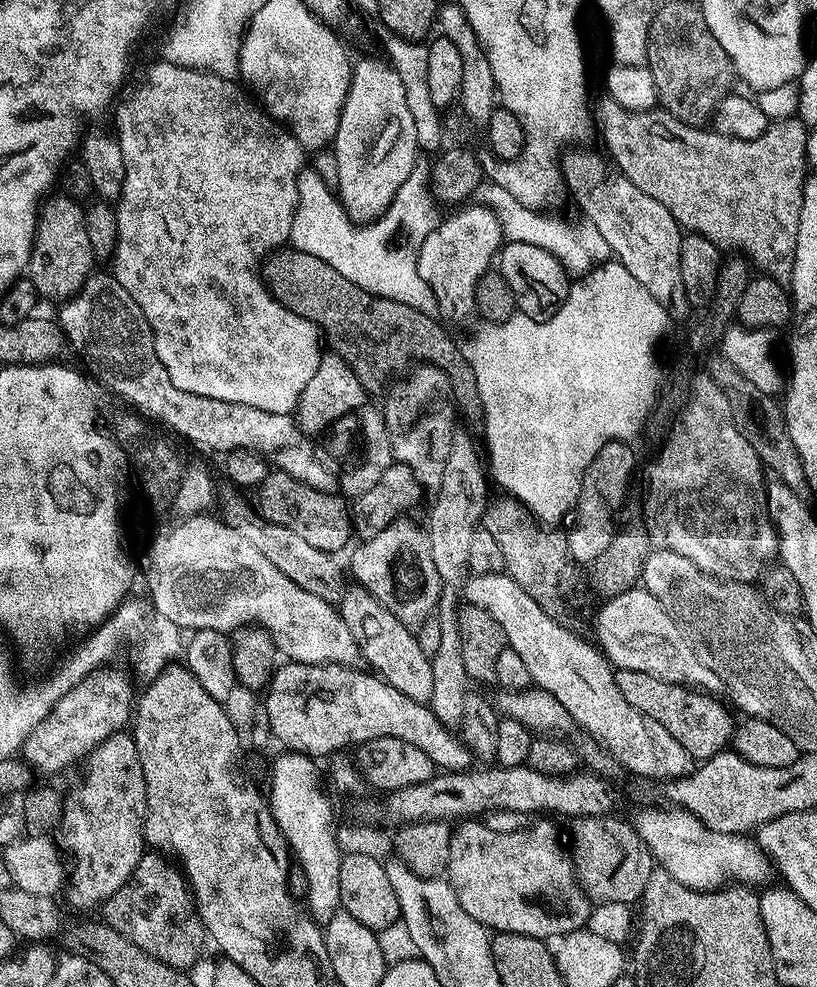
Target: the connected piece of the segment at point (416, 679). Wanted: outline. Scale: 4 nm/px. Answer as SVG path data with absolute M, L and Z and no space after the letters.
M359 586L345 587L338 601L338 611L346 626L349 627L354 642L357 643L363 663L380 679L386 681L390 686L394 686L394 690L406 694L406 698L427 702L430 698L430 690L434 688L434 670L430 657L422 650L422 646L418 646L415 631L402 626L402 622L398 622L398 618L394 618L394 614L390 614L390 610L386 610L386 606L382 606L382 602L378 602L378 598L374 598Z

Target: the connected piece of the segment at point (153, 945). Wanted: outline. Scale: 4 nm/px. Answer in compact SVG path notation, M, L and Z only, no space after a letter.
M155 850L145 851L138 866L130 874L130 878L121 886L109 900L102 905L103 923L113 928L118 934L125 936L138 950L153 956L158 962L168 964L177 970L188 970L188 967L200 956L200 947L206 944L206 933L200 925L200 915L196 912L196 905L179 867L168 868L169 861Z

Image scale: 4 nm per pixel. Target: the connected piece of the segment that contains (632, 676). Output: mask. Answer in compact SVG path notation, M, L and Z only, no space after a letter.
M619 670L615 673L615 678L618 690L622 690L622 698L626 698L626 702L630 702L634 710L654 718L654 722L662 722L662 726L666 726L666 730L670 730L670 734L674 734L674 738L678 738L682 746L686 746L693 761L709 760L714 754L729 747L734 719L716 698L681 684L650 678L650 674L638 674L634 670Z

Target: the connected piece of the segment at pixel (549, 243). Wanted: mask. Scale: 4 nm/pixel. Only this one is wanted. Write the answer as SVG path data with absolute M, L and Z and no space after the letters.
M491 182L481 183L479 190L476 191L475 199L485 208L490 208L493 214L500 219L503 235L508 240L530 242L530 246L542 246L542 250L554 254L554 258L558 260L569 277L585 276L587 272L609 259L610 253L606 238L602 238L602 234L598 234L596 227L590 223L581 223L582 226L579 228L578 225L571 224L568 220L547 216L544 210L531 208L518 202L518 198L514 198L514 194L509 194L507 190L502 190L502 186Z

